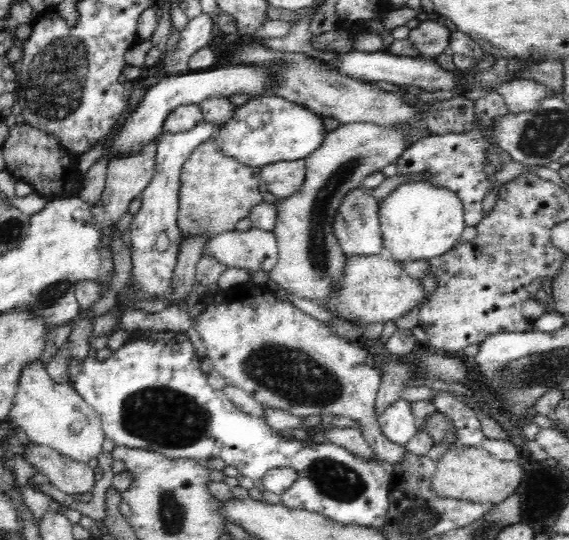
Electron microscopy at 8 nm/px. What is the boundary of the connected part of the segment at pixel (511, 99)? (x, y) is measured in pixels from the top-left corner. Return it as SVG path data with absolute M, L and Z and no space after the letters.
M513 79L511 82L499 84L497 88L491 88L491 91L504 96L505 105L512 114L536 110L550 95L549 89L543 84L528 79Z

